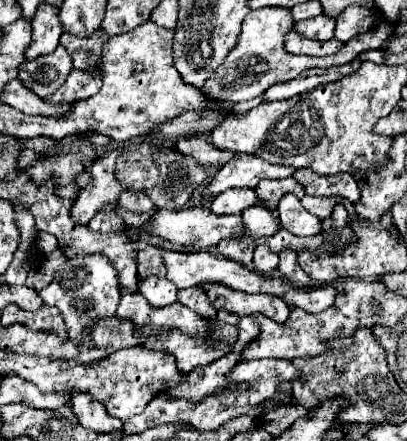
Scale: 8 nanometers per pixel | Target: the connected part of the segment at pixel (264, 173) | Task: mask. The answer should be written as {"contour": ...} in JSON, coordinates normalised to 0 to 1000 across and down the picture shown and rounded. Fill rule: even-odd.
{"contour":[[[582,347],[577,361],[568,361],[568,370],[558,370],[528,397],[528,406],[494,429],[494,451],[518,451],[568,424],[627,429],[641,406],[700,406],[725,388],[730,388],[725,379],[686,379],[656,370],[651,361],[636,361],[631,351]]]}

